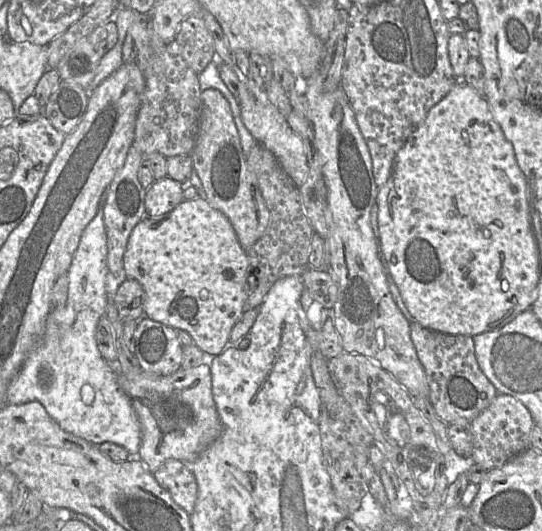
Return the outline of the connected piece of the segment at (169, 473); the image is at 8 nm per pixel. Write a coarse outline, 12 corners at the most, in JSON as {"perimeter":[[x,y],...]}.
{"perimeter":[[168,460],[153,471],[158,484],[189,515],[198,485],[187,463]]}

